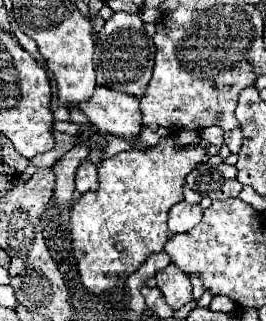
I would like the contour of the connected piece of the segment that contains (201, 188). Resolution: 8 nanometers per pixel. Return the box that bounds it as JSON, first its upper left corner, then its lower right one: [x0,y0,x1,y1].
[186,164,242,200]

